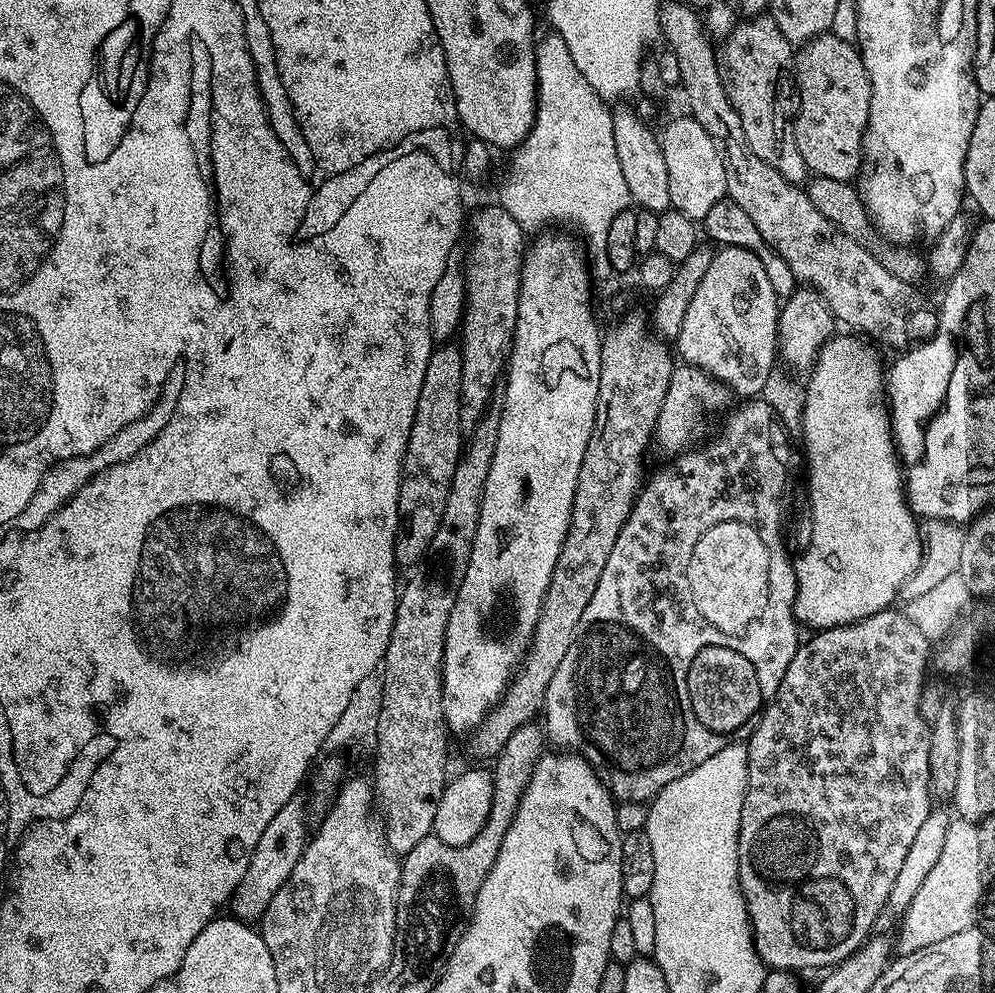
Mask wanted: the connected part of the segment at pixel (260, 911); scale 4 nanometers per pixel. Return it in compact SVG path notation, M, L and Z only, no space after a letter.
M294 798L286 802L274 814L274 818L266 830L262 830L262 838L258 838L258 846L254 846L254 854L250 854L250 866L242 872L242 882L238 882L236 892L230 901L231 915L237 920L245 922L259 922L263 920L274 894L290 878L294 866L298 866L298 858L302 858L304 845L310 839L310 828L308 832L308 812L300 798Z

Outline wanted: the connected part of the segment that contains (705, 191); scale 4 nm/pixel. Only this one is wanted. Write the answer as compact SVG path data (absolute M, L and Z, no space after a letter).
M686 114L681 116L672 121L660 136L670 181L671 207L692 219L702 220L710 212L710 207L727 195L724 156L716 140L702 129L696 119Z

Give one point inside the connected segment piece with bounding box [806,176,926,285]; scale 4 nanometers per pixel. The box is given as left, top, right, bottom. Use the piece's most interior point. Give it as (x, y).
(838, 201)

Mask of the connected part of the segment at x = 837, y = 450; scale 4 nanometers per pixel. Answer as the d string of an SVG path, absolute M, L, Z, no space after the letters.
M844 334L848 336L833 335L822 346L822 350L816 355L816 363L810 369L808 382L804 388L804 412L801 414L799 431L804 434L804 452L808 455L808 496L812 499L812 533L808 536L808 545L800 556L800 561L794 564L796 569L796 606L797 621L804 624L808 630L823 630L836 628L840 624L853 624L856 620L866 618L875 612L881 612L889 607L900 595L900 587L914 574L916 567L920 565L924 557L924 545L922 543L922 528L918 523L918 517L908 504L906 489L904 486L904 473L900 457L896 451L896 442L892 438L892 418L886 407L886 368L880 365L880 356L876 353L877 345L861 338L856 334Z

